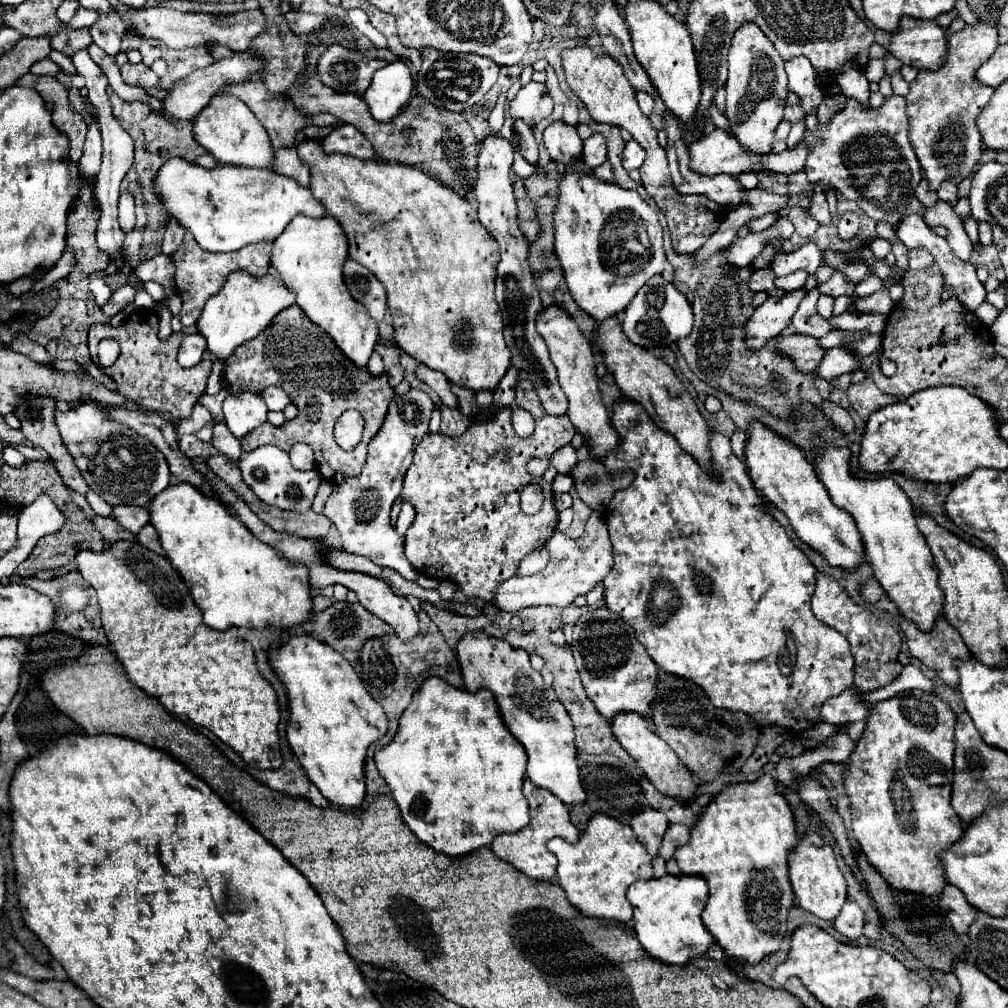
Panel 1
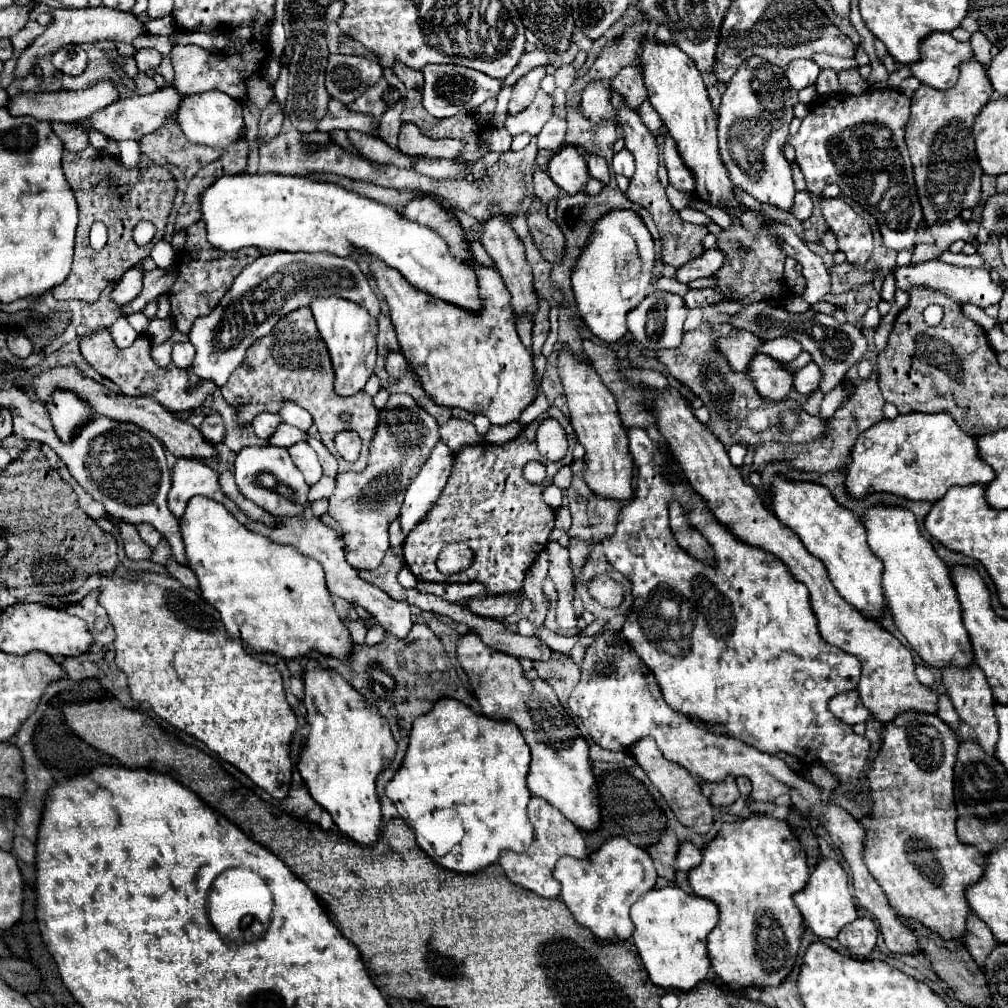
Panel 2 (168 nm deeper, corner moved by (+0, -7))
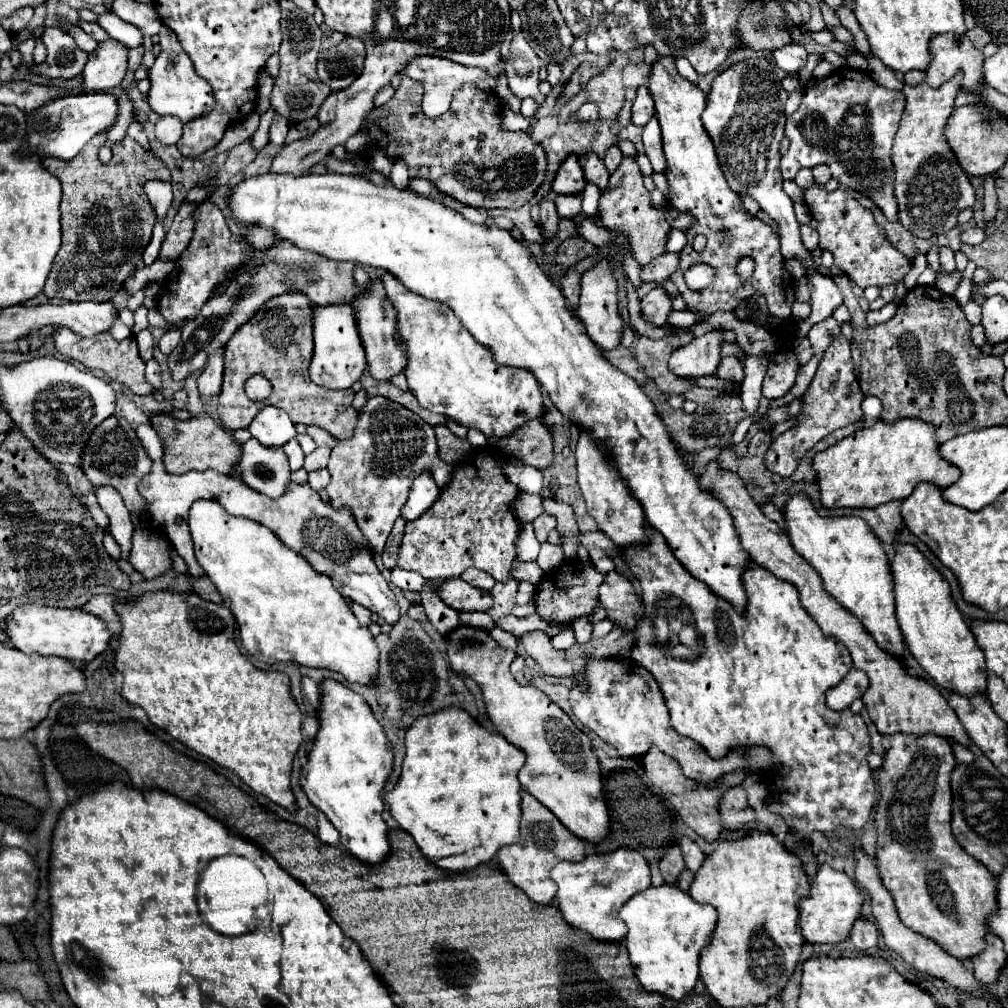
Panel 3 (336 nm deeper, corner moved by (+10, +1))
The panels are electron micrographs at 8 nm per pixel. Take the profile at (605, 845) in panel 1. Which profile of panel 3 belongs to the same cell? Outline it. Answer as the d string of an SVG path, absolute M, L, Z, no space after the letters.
M620 848L610 854L587 856L578 864L558 862L550 878L558 884L558 908L570 926L588 932L594 940L620 942L626 934L626 926L618 912L626 900L650 886L650 868L640 852Z

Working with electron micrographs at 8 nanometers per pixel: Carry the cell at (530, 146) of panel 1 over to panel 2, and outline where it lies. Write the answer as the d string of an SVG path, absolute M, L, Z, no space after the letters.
M532 164L530 172L532 172L532 180L534 180L534 194L536 194L544 204L548 204L548 200L552 200L552 198L556 198L556 196L560 194L558 186L554 186L552 178L548 176L548 172L542 170L538 164Z

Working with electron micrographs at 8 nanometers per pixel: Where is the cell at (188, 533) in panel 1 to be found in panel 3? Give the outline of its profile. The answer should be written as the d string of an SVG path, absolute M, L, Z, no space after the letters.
M198 500L190 510L190 532L200 566L222 594L224 606L230 608L238 622L244 648L266 664L296 662L310 668L326 668L340 672L348 682L372 686L378 674L378 644L374 636L352 614L350 604L332 586L332 580L314 572L312 566L292 552L266 526L248 518L230 516L220 504L212 500Z

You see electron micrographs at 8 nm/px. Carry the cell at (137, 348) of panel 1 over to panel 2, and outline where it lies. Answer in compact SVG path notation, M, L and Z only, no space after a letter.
M100 328L98 332L84 336L80 340L80 352L86 358L86 362L96 372L110 378L122 390L122 394L126 394L126 396L152 396L174 414L200 408L204 404L204 400L218 388L218 386L214 386L214 382L202 382L202 380L198 380L198 384L192 386L188 372L176 368L174 364L160 368L150 356L150 340L146 334L140 334L132 346L118 348L114 344L108 328Z

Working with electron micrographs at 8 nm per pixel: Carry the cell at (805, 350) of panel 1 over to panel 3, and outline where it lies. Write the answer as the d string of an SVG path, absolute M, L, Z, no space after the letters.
M734 356L722 358L714 376L722 380L730 380L730 382L742 382L744 380L744 362L738 362Z

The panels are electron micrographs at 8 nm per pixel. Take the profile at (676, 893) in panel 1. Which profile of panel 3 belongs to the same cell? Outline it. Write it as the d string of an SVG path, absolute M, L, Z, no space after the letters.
M662 884L658 888L650 886L648 890L632 896L620 908L620 918L628 926L626 948L634 974L644 990L668 996L672 1000L682 1000L686 994L690 994L700 976L700 952L708 946L716 928L716 910L708 904L694 902L690 894L676 886Z

